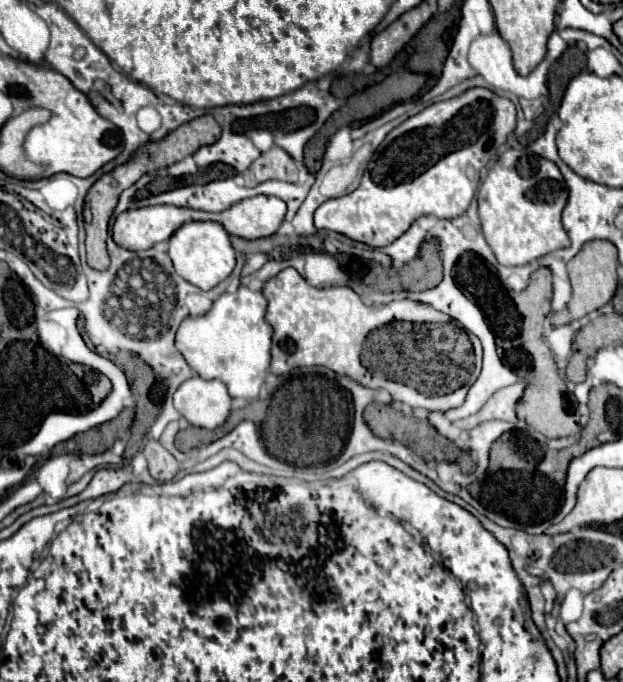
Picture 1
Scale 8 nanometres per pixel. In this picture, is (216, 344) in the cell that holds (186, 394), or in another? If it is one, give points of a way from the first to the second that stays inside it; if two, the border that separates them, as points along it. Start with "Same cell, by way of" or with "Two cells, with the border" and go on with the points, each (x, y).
Two cells, with the border (196, 374), (200, 375), (202, 378), (204, 378), (204, 380), (221, 380), (228, 387), (228, 392), (230, 393), (230, 396), (232, 396), (232, 398)

